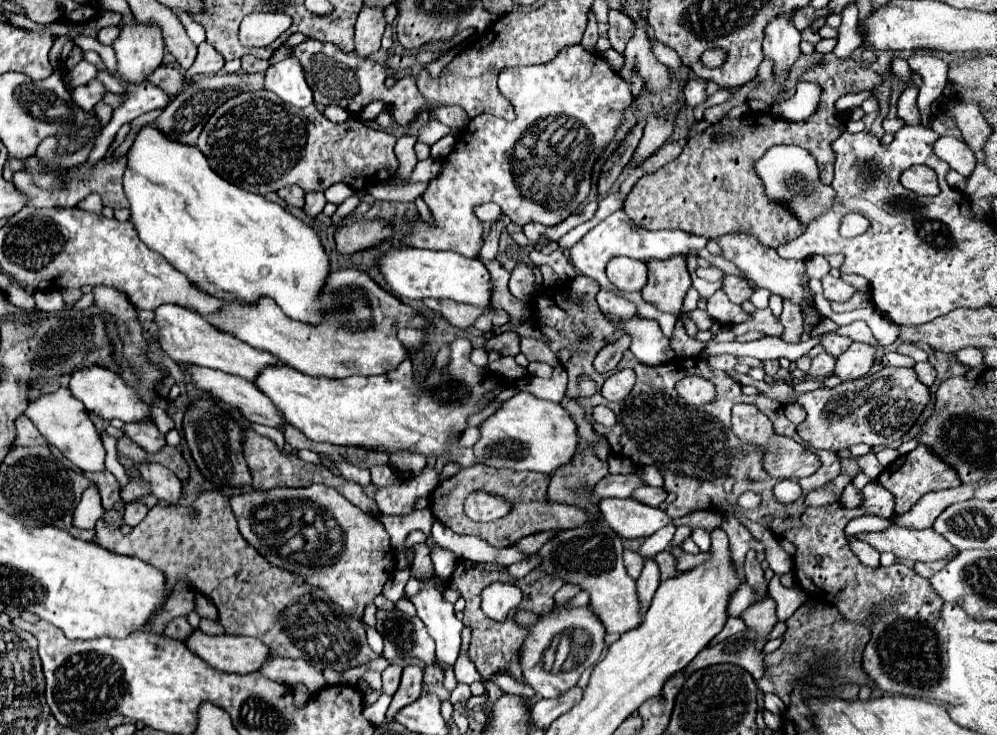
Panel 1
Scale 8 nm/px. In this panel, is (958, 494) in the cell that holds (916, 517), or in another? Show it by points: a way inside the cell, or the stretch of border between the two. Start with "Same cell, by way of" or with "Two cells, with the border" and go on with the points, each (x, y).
Same cell, by way of (936, 503)

